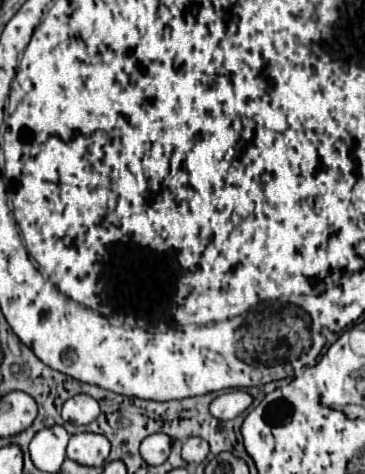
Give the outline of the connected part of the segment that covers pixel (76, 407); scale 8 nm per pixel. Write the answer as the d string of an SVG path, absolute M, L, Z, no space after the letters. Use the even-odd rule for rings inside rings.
M74 395L72 399L68 399L62 407L62 419L76 423L76 425L88 425L92 423L100 413L98 401L92 399L90 395Z

